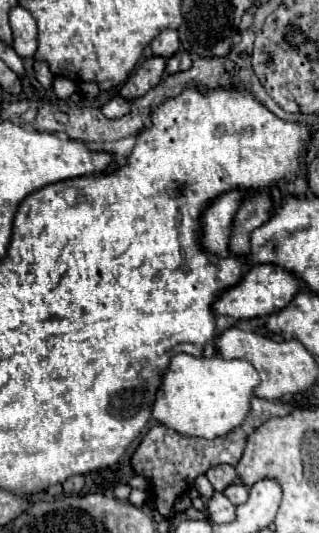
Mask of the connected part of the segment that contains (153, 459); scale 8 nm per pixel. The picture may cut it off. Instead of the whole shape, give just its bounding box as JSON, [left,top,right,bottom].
[132,399,292,517]

